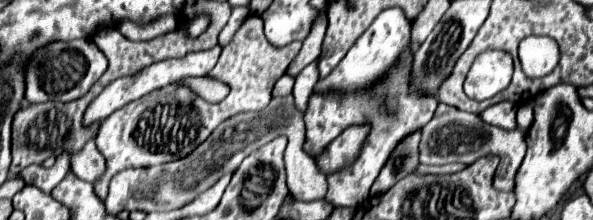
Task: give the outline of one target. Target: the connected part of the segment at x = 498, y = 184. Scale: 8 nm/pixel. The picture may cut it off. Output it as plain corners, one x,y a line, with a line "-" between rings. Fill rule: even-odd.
438,104
434,118
422,128
420,138
420,164
450,164
450,162
474,162
480,156
494,154
500,157
498,170
493,178
493,187
496,190
512,190
514,188
514,174
518,172
524,154
526,154
526,142
522,132
508,132
504,128
486,126
480,116
456,110
446,104

